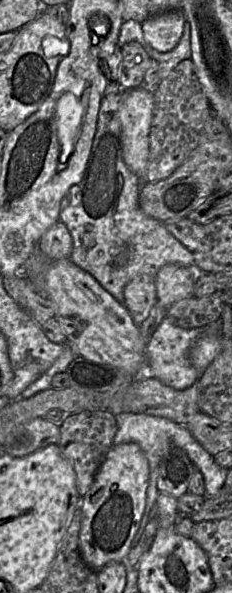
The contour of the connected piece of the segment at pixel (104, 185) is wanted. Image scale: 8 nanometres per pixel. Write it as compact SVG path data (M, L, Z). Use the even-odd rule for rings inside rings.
M120 94L102 98L83 178L65 194L59 218L72 237L72 262L91 274L112 297L124 304L124 288L136 275L155 277L166 264L178 264L194 270L195 265L190 251L161 222L148 217L140 208L140 179L123 160L119 106ZM120 246L128 248L129 261L124 266L113 266L109 249Z

